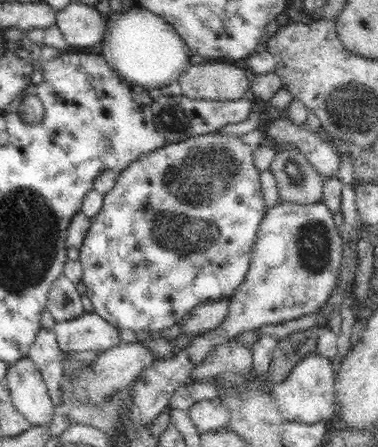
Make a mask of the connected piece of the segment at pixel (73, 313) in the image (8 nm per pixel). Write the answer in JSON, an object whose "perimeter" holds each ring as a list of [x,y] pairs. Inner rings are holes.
{"perimeter":[[[63,274],[53,283],[45,309],[51,312],[55,321],[69,320],[85,312],[75,283]]]}

